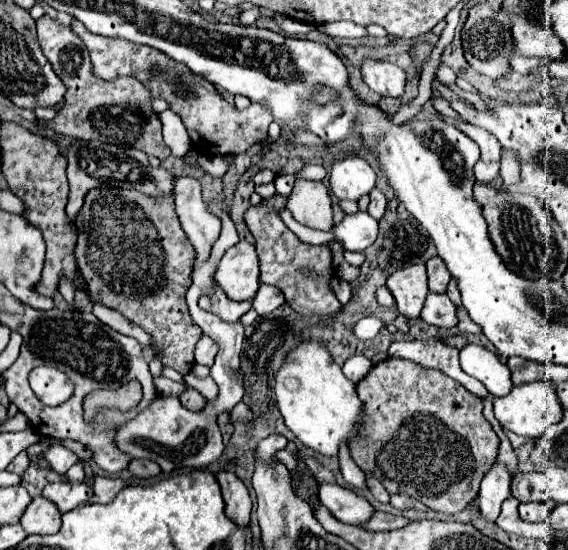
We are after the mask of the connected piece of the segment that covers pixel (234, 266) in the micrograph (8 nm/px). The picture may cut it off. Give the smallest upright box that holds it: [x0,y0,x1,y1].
[214,241,258,301]

